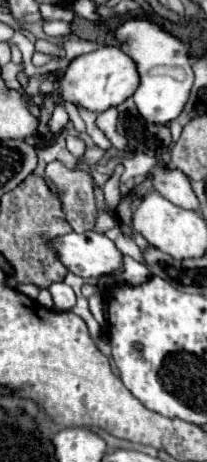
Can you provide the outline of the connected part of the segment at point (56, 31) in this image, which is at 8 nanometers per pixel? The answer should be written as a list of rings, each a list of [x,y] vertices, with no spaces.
[[[43,21],[43,31],[51,37],[65,37],[71,35],[69,25],[65,21]]]

